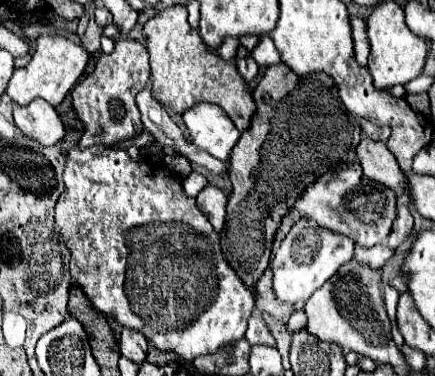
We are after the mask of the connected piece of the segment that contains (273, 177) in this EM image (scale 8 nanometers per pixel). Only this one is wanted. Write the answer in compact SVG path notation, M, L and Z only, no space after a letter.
M285 63L271 65L265 69L261 83L253 91L253 99L257 103L257 113L251 127L241 133L241 139L233 147L229 159L229 179L233 183L233 191L227 203L227 221L221 231L225 259L249 289L255 289L255 283L267 269L275 233L281 219L293 207L293 201L297 201L305 187L315 183L323 173L339 171L339 165L353 163L357 141L361 141L361 127L357 119L345 109L345 105L341 105L333 79L325 77L323 73L299 77Z

